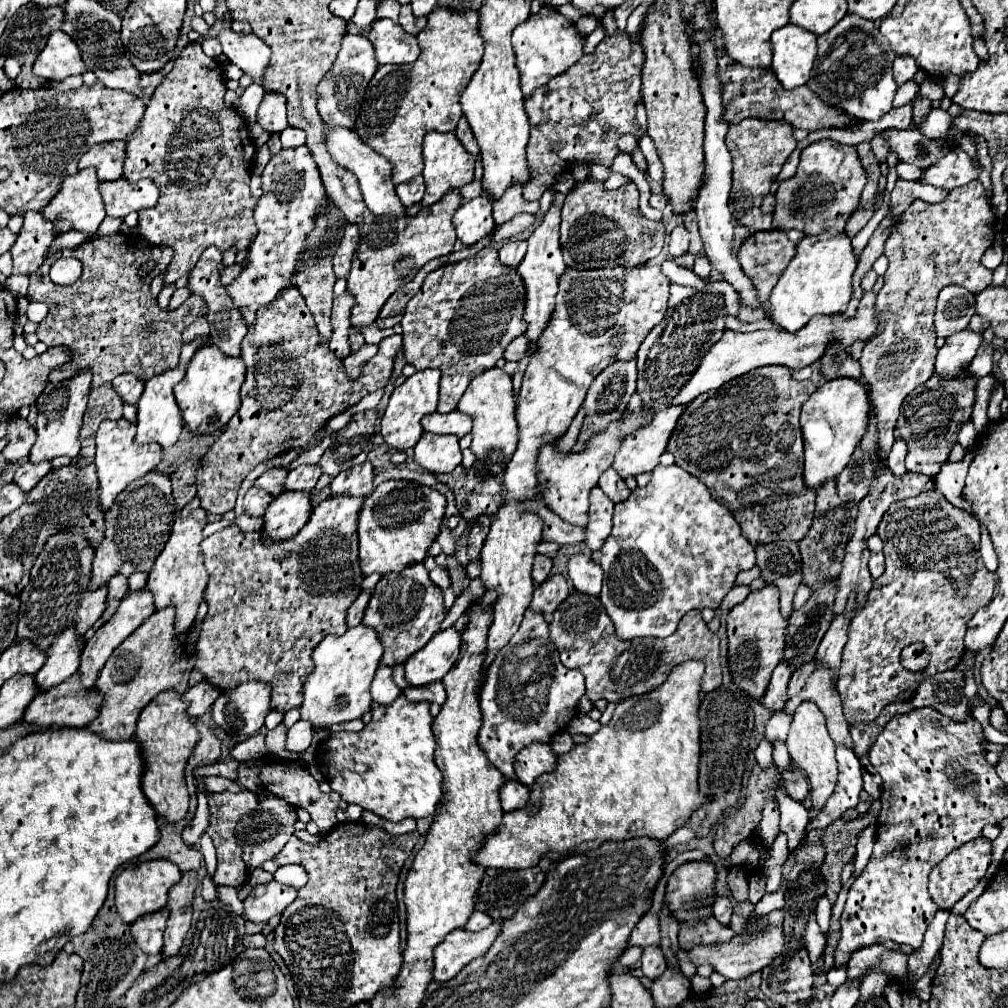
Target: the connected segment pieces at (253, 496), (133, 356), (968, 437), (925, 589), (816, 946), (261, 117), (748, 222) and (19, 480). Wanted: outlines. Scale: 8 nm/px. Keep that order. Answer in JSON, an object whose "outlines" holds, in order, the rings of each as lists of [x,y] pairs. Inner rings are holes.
{"outlines":[[[[251,487],[247,493],[245,493],[245,499],[243,499],[243,509],[247,515],[251,517],[261,517],[267,509],[267,503],[271,501],[271,495],[263,489],[257,489],[257,487]]],[[[115,233],[115,235],[107,235],[103,239],[95,239],[95,241],[87,241],[87,245],[81,245],[77,249],[73,249],[73,255],[81,259],[83,263],[83,275],[67,287],[55,285],[49,279],[49,263],[43,263],[35,273],[29,275],[31,283],[29,283],[29,291],[27,297],[31,301],[43,301],[49,305],[49,313],[47,317],[39,323],[37,327],[37,337],[39,341],[43,341],[47,347],[55,347],[55,345],[63,345],[69,347],[73,351],[73,361],[69,365],[65,365],[63,369],[55,369],[49,373],[49,383],[59,383],[65,379],[75,377],[79,371],[91,371],[93,373],[93,381],[91,387],[99,387],[103,383],[111,383],[117,375],[121,373],[131,373],[135,377],[139,377],[141,381],[149,381],[151,377],[157,377],[169,369],[177,367],[179,361],[179,351],[181,351],[181,331],[195,321],[195,317],[205,315],[207,313],[207,305],[201,297],[191,295],[185,303],[183,303],[183,317],[177,311],[165,311],[159,309],[157,299],[149,293],[149,283],[155,277],[153,273],[147,275],[139,275],[139,269],[145,263],[155,263],[155,271],[163,271],[167,267],[167,263],[171,261],[171,249],[167,249],[167,245],[151,245],[145,243],[143,237],[127,233],[127,241],[121,241],[123,233]]],[[[967,419],[965,423],[961,421],[961,427],[959,427],[959,433],[957,433],[957,439],[959,439],[959,443],[961,443],[963,449],[971,449],[971,445],[973,445],[973,441],[975,441],[975,437],[977,437],[977,433],[975,433],[973,427],[975,427],[975,425],[973,425],[971,419]]],[[[935,489],[923,491],[915,497],[891,505],[877,527],[877,535],[885,543],[883,555],[887,567],[885,573],[873,581],[873,589],[865,607],[849,623],[849,639],[843,647],[843,663],[837,681],[843,715],[849,725],[875,721],[881,709],[891,701],[899,697],[903,697],[905,701],[913,699],[923,679],[953,669],[961,661],[965,651],[963,637],[967,623],[977,613],[977,609],[985,607],[993,599],[995,589],[995,573],[985,569],[979,555],[979,523],[967,511],[953,507]],[[911,643],[923,643],[929,649],[931,659],[923,673],[911,673],[899,661],[903,647]]],[[[811,915],[807,921],[807,931],[803,935],[803,943],[807,947],[807,953],[809,953],[809,959],[811,959],[815,973],[821,973],[821,953],[823,953],[825,941],[827,941],[825,935],[819,931],[819,927],[815,923],[815,915]]],[[[265,93],[257,111],[257,123],[269,133],[281,133],[289,125],[285,97],[281,93]]],[[[743,119],[737,125],[729,127],[725,137],[727,149],[733,157],[733,189],[729,209],[737,223],[749,227],[749,231],[761,231],[767,215],[759,211],[763,197],[769,193],[775,177],[781,167],[791,157],[797,141],[793,137],[793,127],[785,121],[767,121],[767,119]]],[[[29,461],[23,463],[17,471],[15,471],[15,477],[13,477],[13,483],[19,485],[21,491],[31,491],[43,475],[47,475],[51,471],[51,463],[49,461],[43,461],[39,465],[31,465]]]]}

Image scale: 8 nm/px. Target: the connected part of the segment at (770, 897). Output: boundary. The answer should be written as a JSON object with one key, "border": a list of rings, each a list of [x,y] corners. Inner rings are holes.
{"border":[[[779,889],[775,893],[765,893],[763,899],[755,907],[755,915],[765,915],[769,911],[781,909],[783,907],[783,897],[785,897],[785,891],[783,889]]]}

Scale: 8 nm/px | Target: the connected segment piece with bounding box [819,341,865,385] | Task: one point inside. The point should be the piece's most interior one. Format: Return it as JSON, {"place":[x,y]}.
{"place":[837,362]}

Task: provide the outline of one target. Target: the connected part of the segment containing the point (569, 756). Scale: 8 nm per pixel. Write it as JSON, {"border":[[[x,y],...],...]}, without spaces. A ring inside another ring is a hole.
{"border":[[[687,661],[677,665],[667,681],[647,695],[619,701],[607,725],[603,725],[587,743],[575,745],[569,753],[559,755],[555,771],[537,777],[531,785],[531,801],[525,809],[505,813],[497,833],[487,837],[485,847],[473,857],[481,867],[495,869],[529,869],[549,851],[563,855],[579,855],[601,847],[605,841],[627,841],[637,837],[667,839],[687,817],[699,807],[703,795],[697,789],[699,771],[699,681],[703,677],[703,661]]]}

